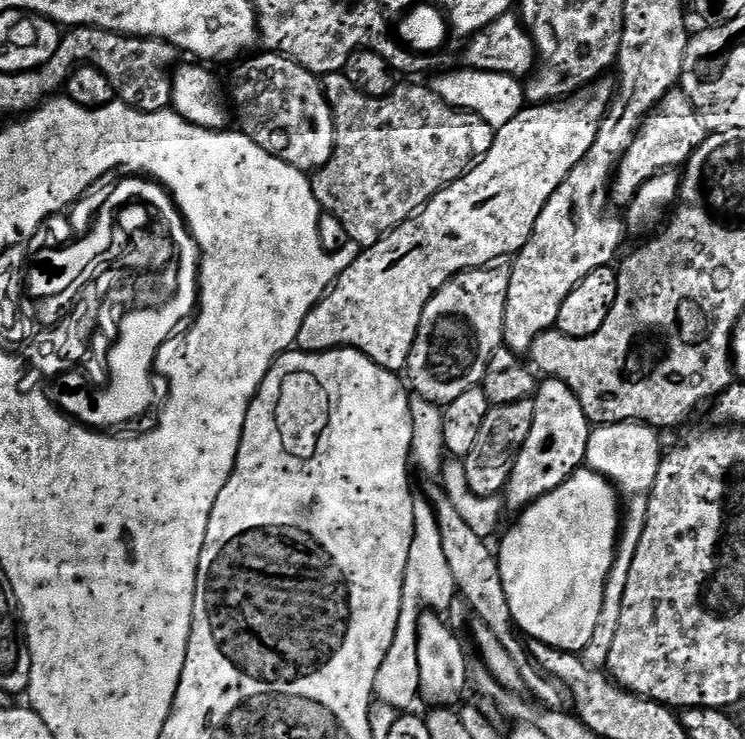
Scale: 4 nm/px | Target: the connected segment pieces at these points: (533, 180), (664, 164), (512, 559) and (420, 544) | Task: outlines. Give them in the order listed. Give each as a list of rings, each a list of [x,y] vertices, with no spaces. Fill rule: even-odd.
[[[601,78],[575,96],[525,106],[510,122],[506,122],[506,126],[495,129],[494,142],[479,164],[446,186],[411,220],[383,236],[373,248],[361,251],[356,261],[328,289],[318,306],[306,314],[306,322],[302,322],[302,330],[298,330],[295,347],[302,352],[353,348],[366,354],[366,358],[378,366],[397,374],[403,373],[408,366],[426,302],[430,302],[430,298],[434,298],[434,294],[458,273],[468,272],[471,268],[487,268],[503,261],[500,260],[503,256],[512,258],[524,249],[534,230],[534,222],[538,222],[538,214],[542,214],[546,202],[550,202],[550,194],[566,182],[566,174],[570,174],[570,170],[586,158],[590,146],[594,146],[594,138],[602,118],[612,105],[613,95],[613,81]]]
[[[679,86],[672,89],[659,100],[655,108],[646,119],[642,126],[636,131],[634,142],[626,150],[626,154],[616,165],[610,185],[610,200],[616,204],[620,210],[627,209],[632,200],[654,178],[659,172],[679,169],[687,165],[689,158],[702,146],[702,142],[710,135],[707,128],[700,120],[700,115],[694,110],[690,98]]]
[[[581,466],[558,490],[550,490],[517,516],[512,529],[503,533],[500,548],[498,544],[510,614],[525,637],[578,654],[598,626],[606,578],[616,557],[622,523],[622,502],[616,486]]]
[[[413,495],[414,502],[414,538],[410,541],[410,554],[406,557],[406,574],[402,586],[402,610],[398,614],[398,630],[394,630],[394,642],[390,650],[386,650],[386,659],[382,666],[378,666],[378,678],[376,679],[375,699],[382,704],[392,704],[398,710],[408,710],[412,703],[417,703],[420,695],[420,683],[418,682],[418,622],[426,610],[437,614],[447,613],[447,608],[452,603],[457,603],[458,593],[454,574],[442,551],[442,534],[438,531],[438,520],[429,503],[427,495]]]

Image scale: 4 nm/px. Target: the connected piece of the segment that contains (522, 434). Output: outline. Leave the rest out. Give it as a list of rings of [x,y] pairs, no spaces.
[[[534,399],[522,402],[506,402],[494,404],[482,421],[470,454],[463,457],[466,480],[470,482],[470,490],[482,498],[500,496],[508,487],[508,479],[512,477],[514,466],[518,462],[518,454],[522,454],[522,446],[526,446],[526,437],[530,435],[530,426],[534,422]]]

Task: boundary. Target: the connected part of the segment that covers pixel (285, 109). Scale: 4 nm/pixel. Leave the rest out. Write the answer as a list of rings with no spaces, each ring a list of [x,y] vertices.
[[[267,50],[261,53],[261,56],[253,55],[248,58],[253,60],[245,59],[235,65],[237,68],[232,76],[232,88],[230,84],[230,104],[234,109],[235,123],[237,120],[240,123],[237,124],[239,131],[258,146],[262,146],[266,154],[274,154],[274,158],[282,158],[282,162],[294,166],[299,172],[311,174],[317,168],[326,166],[326,162],[330,162],[336,145],[334,118],[328,99],[324,97],[321,81],[314,73],[294,63],[289,56],[281,56],[278,52]]]

